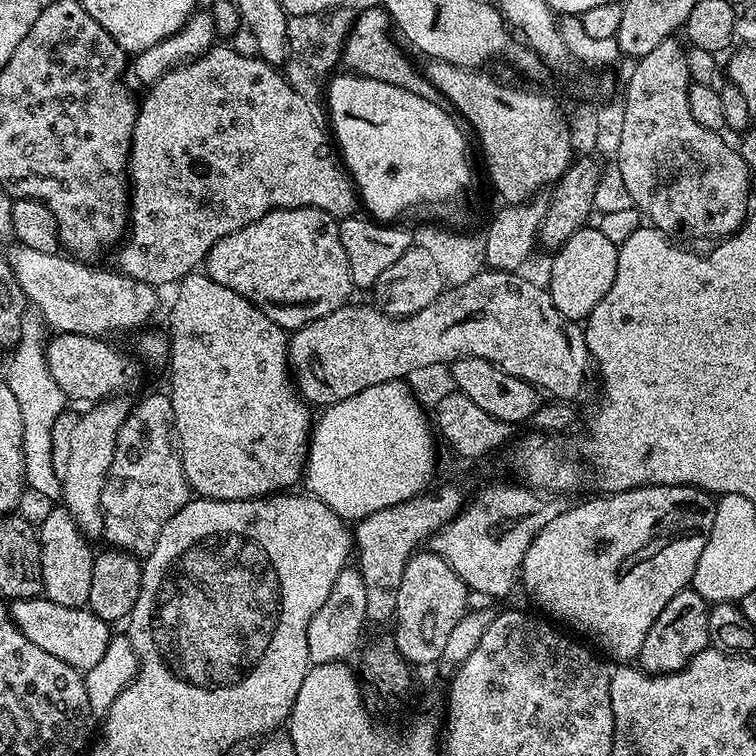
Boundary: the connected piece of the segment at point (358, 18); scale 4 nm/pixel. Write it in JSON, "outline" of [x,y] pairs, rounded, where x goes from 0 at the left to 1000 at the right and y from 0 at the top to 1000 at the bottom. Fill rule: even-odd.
{"outline":[[[505,8],[497,11],[481,11],[470,17],[466,28],[466,38],[455,57],[455,73],[452,85],[462,97],[474,101],[487,101],[491,106],[511,108],[516,114],[526,114],[542,119],[542,124],[565,127],[567,130],[578,126],[578,119],[565,99],[556,95],[540,81],[537,70],[529,65],[530,54],[521,46],[521,33],[513,15]]]}

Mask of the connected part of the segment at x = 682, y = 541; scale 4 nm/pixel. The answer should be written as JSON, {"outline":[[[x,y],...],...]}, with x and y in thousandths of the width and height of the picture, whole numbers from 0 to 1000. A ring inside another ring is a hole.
{"outline":[[[860,643],[858,646],[835,646],[827,651],[788,653],[784,661],[778,661],[774,667],[751,669],[705,712],[687,751],[690,778],[693,772],[694,780],[704,787],[705,796],[716,804],[710,804],[716,811],[724,812],[731,821],[739,823],[742,827],[753,825],[753,828],[746,828],[769,843],[779,841],[779,844],[772,844],[782,848],[790,858],[800,857],[812,872],[820,873],[815,876],[840,874],[849,860],[849,849],[854,849],[854,839],[860,839],[860,828],[865,828],[865,817],[870,817],[870,812],[876,812],[881,796],[886,796],[886,791],[892,791],[892,786],[897,786],[903,778],[914,774],[915,761],[923,749],[923,738],[929,738],[929,728],[934,728],[934,717],[939,712],[939,701],[944,696],[946,679],[947,661],[926,646],[914,646],[913,643]]]}

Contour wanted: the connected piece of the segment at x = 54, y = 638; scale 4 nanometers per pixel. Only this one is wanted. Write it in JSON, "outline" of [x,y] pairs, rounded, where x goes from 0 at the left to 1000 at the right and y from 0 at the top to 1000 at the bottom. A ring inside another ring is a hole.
{"outline":[[[61,791],[46,794],[17,794],[13,799],[16,821],[45,849],[45,854],[61,860],[61,865],[71,865],[71,870],[82,870],[95,884],[112,892],[122,882],[130,881],[140,864],[142,852],[147,849],[149,832],[126,812],[116,808],[115,803],[93,804],[77,802],[74,796],[66,796]]]}

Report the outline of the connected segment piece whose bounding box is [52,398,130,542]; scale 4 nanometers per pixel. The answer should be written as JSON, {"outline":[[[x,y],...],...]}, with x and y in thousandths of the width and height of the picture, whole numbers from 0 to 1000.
{"outline":[[[144,526],[134,529],[118,545],[111,545],[95,561],[90,571],[89,554],[74,558],[74,569],[69,574],[69,604],[71,622],[79,639],[78,660],[82,669],[95,681],[98,690],[106,697],[106,704],[118,716],[130,716],[138,708],[138,681],[135,680],[135,643],[143,631],[146,611],[151,611],[151,595],[156,569],[161,558],[167,558],[172,534],[159,529],[164,526]]]}

